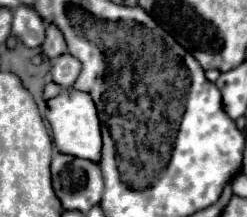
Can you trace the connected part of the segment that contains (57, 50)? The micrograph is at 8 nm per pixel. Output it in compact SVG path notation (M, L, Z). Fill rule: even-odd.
M48 25L46 41L44 41L42 49L44 49L48 59L56 59L56 57L60 57L60 55L64 55L68 51L66 41L64 41L64 37L62 37L62 33L60 33L60 29L56 25Z

